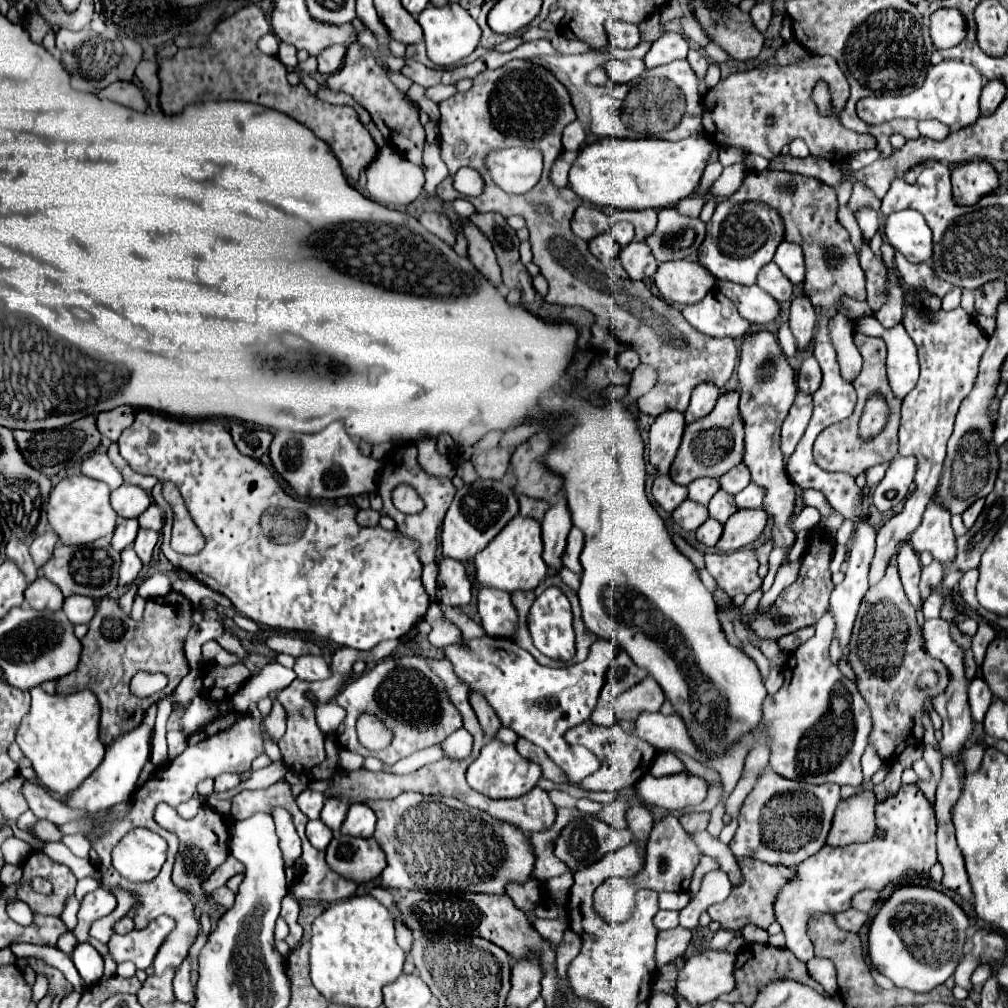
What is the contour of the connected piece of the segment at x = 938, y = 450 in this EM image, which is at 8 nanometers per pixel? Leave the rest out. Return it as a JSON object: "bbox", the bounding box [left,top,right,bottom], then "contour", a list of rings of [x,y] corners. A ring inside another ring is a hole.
{"bbox":[868,250,988,586],"contour":[[[896,250],[894,260],[896,260],[896,270],[902,276],[902,280],[908,286],[912,286],[912,294],[908,294],[908,298],[906,298],[904,328],[906,328],[908,336],[914,340],[914,344],[918,348],[918,360],[920,360],[920,380],[918,380],[916,388],[902,402],[900,456],[914,456],[918,460],[918,464],[916,464],[916,476],[914,476],[916,490],[904,502],[904,510],[900,514],[892,516],[878,530],[876,554],[874,554],[874,560],[870,566],[870,574],[868,574],[870,586],[878,584],[878,580],[884,576],[888,564],[892,562],[892,558],[898,550],[898,544],[906,542],[910,532],[914,532],[914,528],[918,528],[918,524],[922,522],[924,508],[926,508],[930,496],[934,494],[940,474],[942,474],[942,464],[946,458],[946,442],[952,436],[956,412],[958,412],[962,400],[974,388],[974,380],[976,380],[978,368],[980,368],[980,358],[988,344],[988,336],[984,336],[980,332],[980,328],[976,326],[972,316],[968,316],[964,312],[964,308],[956,308],[950,312],[940,310],[940,312],[930,314],[922,306],[922,302],[918,300],[918,288],[926,288],[930,294],[934,294],[938,298],[942,298],[946,292],[950,292],[950,288],[954,288],[952,284],[946,284],[946,280],[942,282],[942,280],[938,280],[938,276],[934,276],[934,268],[930,268],[930,262],[910,264],[898,250]]]}

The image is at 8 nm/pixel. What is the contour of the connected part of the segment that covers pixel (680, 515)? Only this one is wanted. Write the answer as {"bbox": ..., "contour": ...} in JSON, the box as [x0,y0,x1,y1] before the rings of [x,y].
{"bbox":[672,498,708,530],"contour":[[[686,498],[674,512],[672,512],[674,522],[684,528],[684,530],[696,530],[700,524],[704,524],[704,520],[708,518],[708,508]]]}

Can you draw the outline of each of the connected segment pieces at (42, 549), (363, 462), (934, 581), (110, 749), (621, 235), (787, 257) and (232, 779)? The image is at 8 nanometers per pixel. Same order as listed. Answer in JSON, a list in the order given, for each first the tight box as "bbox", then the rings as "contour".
[{"bbox":[30,530,58,568],"contour":[[[46,530],[42,536],[36,536],[30,544],[30,554],[36,562],[36,566],[40,568],[42,564],[46,564],[46,560],[50,560],[54,546],[58,544],[58,536],[54,530]]]},{"bbox":[270,422,380,500],"contour":[[[332,422],[316,434],[290,434],[280,430],[274,434],[270,458],[278,474],[304,498],[336,500],[376,490],[376,476],[380,462],[366,458],[352,436],[346,434],[344,424]]]},{"bbox":[919,559,943,599],"contour":[[[934,559],[930,565],[922,569],[919,590],[923,599],[926,599],[939,585],[942,577],[943,569],[936,559]]]},{"bbox":[68,722,152,812],"contour":[[[144,722],[138,728],[132,728],[130,732],[118,736],[118,740],[106,746],[106,756],[102,764],[96,768],[96,772],[92,772],[92,776],[86,778],[84,784],[74,790],[74,794],[70,794],[68,806],[80,808],[86,812],[98,812],[102,808],[128,802],[130,794],[136,790],[144,764],[150,760],[150,746],[152,746],[152,728]]]},{"bbox":[612,222,634,246],"contour":[[[614,222],[612,236],[618,240],[620,246],[628,246],[634,240],[634,226],[630,222]]]},{"bbox":[774,240,804,284],"contour":[[[784,240],[774,254],[774,262],[780,266],[780,270],[788,276],[792,284],[800,284],[804,280],[804,256],[798,244]]]},{"bbox":[214,774,240,792],"contour":[[[222,774],[214,780],[214,792],[228,792],[240,784],[238,774]]]}]

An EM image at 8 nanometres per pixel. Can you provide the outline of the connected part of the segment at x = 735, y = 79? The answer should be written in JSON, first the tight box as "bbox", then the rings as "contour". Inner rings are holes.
{"bbox":[704,56,876,160],"contour":[[[806,56],[786,66],[776,64],[730,74],[704,94],[704,118],[708,120],[704,122],[706,136],[720,148],[742,148],[744,152],[764,156],[766,160],[776,158],[780,150],[796,138],[802,138],[808,144],[812,156],[824,160],[840,160],[854,152],[876,148],[874,136],[844,128],[834,114],[820,116],[816,112],[810,94],[818,80],[828,82],[832,104],[842,108],[850,94],[850,86],[832,56]],[[768,116],[774,116],[772,124],[768,124]]]}

